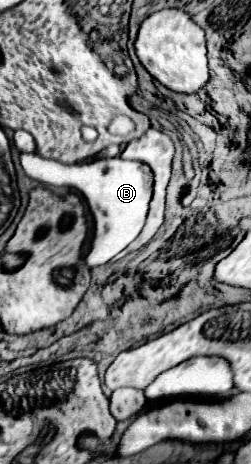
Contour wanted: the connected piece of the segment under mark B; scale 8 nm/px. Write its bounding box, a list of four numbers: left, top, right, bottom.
[20,153,154,267]

